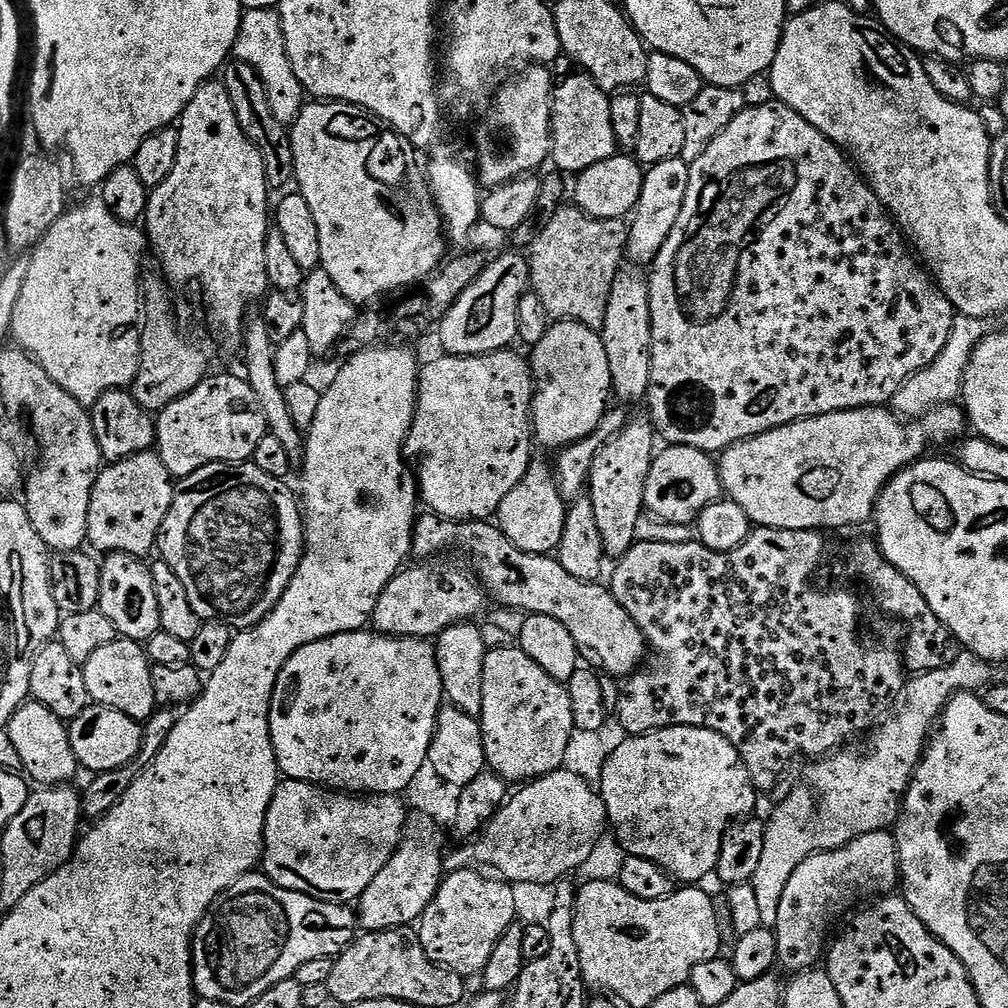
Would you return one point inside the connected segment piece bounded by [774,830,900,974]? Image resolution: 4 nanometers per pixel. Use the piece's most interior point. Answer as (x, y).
(826, 884)

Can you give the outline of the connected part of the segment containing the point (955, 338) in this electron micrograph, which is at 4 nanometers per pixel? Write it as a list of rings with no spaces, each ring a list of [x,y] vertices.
[[[957,315],[950,330],[950,338],[946,338],[946,346],[942,346],[942,354],[930,362],[922,370],[918,370],[894,394],[890,402],[891,411],[897,416],[911,422],[919,420],[920,417],[928,412],[933,412],[935,408],[941,408],[944,404],[953,403],[959,397],[960,384],[964,381],[964,371],[974,354],[974,350],[984,341],[985,336],[989,335],[990,327],[987,319],[979,320],[973,316]]]

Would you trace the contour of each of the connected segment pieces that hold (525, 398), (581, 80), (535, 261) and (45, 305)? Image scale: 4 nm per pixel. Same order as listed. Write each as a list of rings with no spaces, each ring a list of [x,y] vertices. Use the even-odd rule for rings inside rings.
[[[505,350],[502,352],[491,352],[481,356],[450,356],[440,354],[437,360],[432,360],[428,365],[421,367],[418,372],[418,387],[416,389],[416,413],[412,419],[412,429],[408,432],[408,440],[404,443],[404,451],[409,457],[424,456],[420,464],[420,484],[418,483],[418,496],[421,501],[429,504],[435,515],[445,520],[457,522],[484,522],[495,517],[500,508],[502,498],[522,482],[529,464],[534,459],[534,437],[532,435],[532,393],[534,385],[532,382],[532,370],[527,359],[524,360],[516,353],[516,350]]]
[[[567,58],[551,65],[554,77],[552,85],[552,146],[551,163],[556,163],[561,173],[579,174],[606,162],[617,155],[618,145],[614,138],[614,126],[610,123],[610,96],[595,84],[592,77]]]
[[[561,206],[530,245],[528,279],[553,321],[578,322],[601,332],[606,322],[610,286],[626,260],[628,226],[624,220],[599,220],[575,206]]]
[[[92,198],[77,208],[65,210],[28,256],[30,271],[14,310],[11,339],[32,355],[62,390],[86,406],[98,402],[110,390],[127,389],[136,376],[140,361],[138,325],[142,319],[140,255],[143,252],[146,252],[145,233],[137,225],[114,218],[100,199]]]

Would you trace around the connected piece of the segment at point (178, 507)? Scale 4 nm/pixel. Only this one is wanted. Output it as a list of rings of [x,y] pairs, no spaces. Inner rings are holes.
[[[251,462],[202,466],[175,485],[172,505],[160,527],[158,556],[182,578],[190,606],[201,621],[219,622],[233,630],[254,628],[286,594],[286,586],[304,557],[302,508],[293,489],[291,492],[286,485]]]

